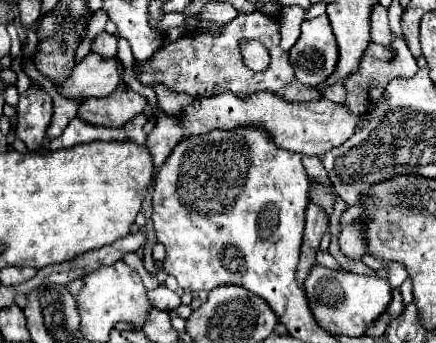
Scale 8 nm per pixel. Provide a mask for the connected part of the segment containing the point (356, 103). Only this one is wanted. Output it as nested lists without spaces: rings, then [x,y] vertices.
[[[395,38],[393,40],[393,46],[391,48],[385,48],[385,46],[379,46],[375,42],[369,44],[369,48],[365,50],[363,54],[363,60],[359,64],[359,70],[355,74],[351,74],[343,86],[347,90],[347,100],[345,104],[349,106],[351,112],[355,114],[363,114],[363,112],[369,112],[373,108],[373,104],[379,100],[385,84],[397,76],[403,76],[403,78],[411,78],[415,72],[419,70],[417,66],[417,60],[413,58],[413,54],[409,52],[407,44],[401,40],[401,38]]]

